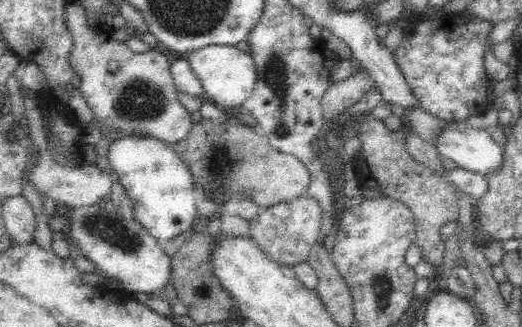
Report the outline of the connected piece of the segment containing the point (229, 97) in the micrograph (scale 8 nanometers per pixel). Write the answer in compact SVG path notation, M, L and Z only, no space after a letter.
M208 45L188 54L192 72L204 88L203 99L224 107L238 107L246 101L255 88L257 74L253 58L232 45Z

